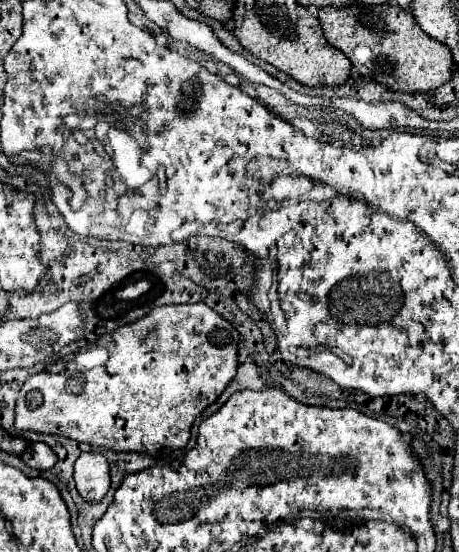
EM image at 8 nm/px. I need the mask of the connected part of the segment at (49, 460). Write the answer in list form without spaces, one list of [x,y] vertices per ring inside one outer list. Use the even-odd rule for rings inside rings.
[[[29,443],[21,459],[31,467],[39,471],[47,471],[57,463],[57,455],[45,445],[45,443]]]

